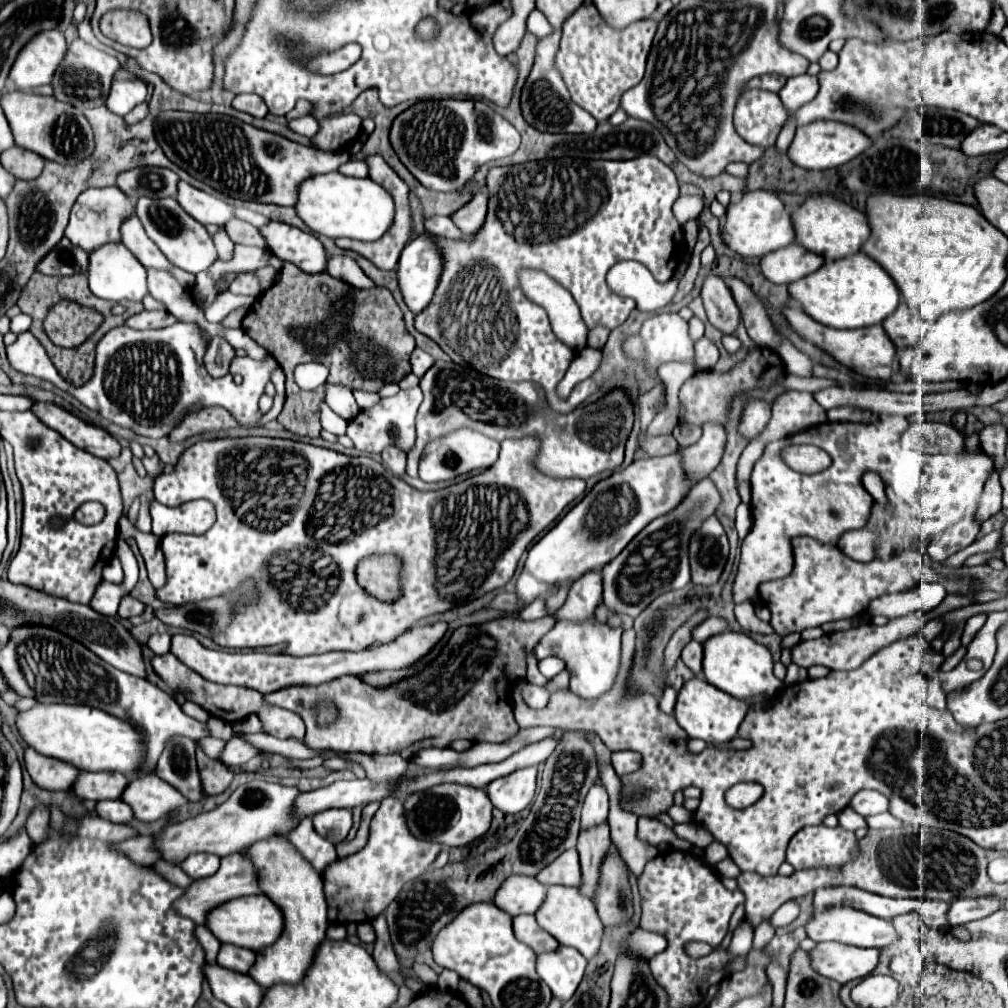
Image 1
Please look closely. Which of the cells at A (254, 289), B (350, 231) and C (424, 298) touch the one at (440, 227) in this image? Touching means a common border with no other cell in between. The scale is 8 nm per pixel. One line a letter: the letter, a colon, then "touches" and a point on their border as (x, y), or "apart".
A: apart
B: apart
C: touches (430, 231)

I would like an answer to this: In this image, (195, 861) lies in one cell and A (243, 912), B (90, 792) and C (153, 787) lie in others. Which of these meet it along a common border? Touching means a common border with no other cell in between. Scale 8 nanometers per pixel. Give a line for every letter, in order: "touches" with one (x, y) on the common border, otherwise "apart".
A: apart
B: apart
C: apart

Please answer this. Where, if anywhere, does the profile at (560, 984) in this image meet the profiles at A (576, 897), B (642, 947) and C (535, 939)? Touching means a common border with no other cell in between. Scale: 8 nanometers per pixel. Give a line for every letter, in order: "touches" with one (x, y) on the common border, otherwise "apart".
A: touches (576, 949)
B: apart
C: touches (549, 952)

